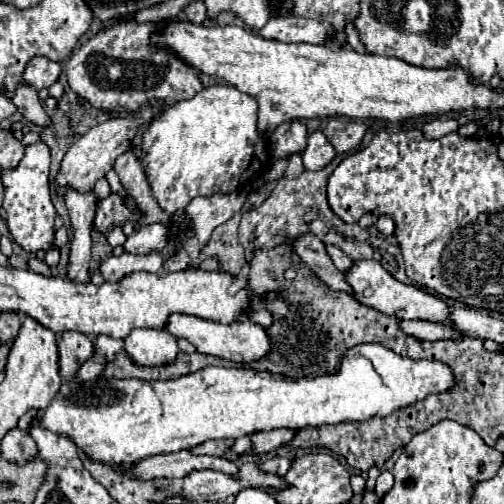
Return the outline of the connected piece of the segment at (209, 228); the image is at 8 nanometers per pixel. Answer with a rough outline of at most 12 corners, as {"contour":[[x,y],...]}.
{"contour":[[248,194],[194,198],[186,216],[200,246],[240,212]]}

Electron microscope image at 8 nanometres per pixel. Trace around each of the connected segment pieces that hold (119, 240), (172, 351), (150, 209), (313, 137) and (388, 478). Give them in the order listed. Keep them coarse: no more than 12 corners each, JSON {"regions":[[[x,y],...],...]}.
{"regions":[[[112,226],[106,234],[108,244],[122,246],[126,236],[120,226]],[[160,328],[132,330],[124,350],[138,366],[176,362],[178,340]],[[132,150],[114,170],[144,210],[144,224],[172,222],[148,190],[144,168]],[[322,132],[308,136],[306,170],[322,170],[336,152]],[[384,470],[376,480],[376,496],[386,496],[394,486],[392,472]]]}

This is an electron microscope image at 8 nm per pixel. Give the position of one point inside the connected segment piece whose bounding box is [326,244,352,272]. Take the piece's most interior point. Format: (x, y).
(341, 261)

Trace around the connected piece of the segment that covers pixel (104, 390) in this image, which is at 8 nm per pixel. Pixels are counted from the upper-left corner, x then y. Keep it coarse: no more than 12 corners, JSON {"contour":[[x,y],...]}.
{"contour":[[358,344],[330,376],[208,366],[64,382],[40,426],[92,462],[362,422],[454,384]]}

